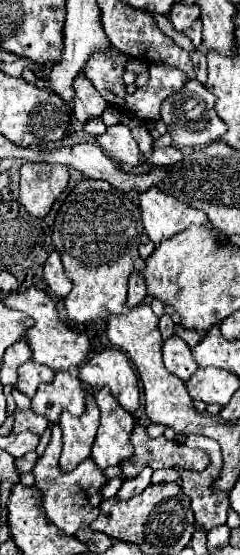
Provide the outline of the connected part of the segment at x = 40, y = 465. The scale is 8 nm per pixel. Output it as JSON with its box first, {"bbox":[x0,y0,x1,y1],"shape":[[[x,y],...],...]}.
{"bbox":[33,423,109,535],"shape":[[[55,423],[51,427],[51,440],[43,455],[37,459],[33,473],[35,473],[35,485],[43,491],[43,507],[47,517],[67,535],[73,535],[79,529],[89,527],[89,523],[99,515],[99,505],[103,503],[103,493],[101,489],[109,481],[103,471],[97,467],[91,458],[86,459],[86,463],[80,463],[75,471],[63,471],[59,467],[59,455],[63,449],[63,439],[61,427]]]}

